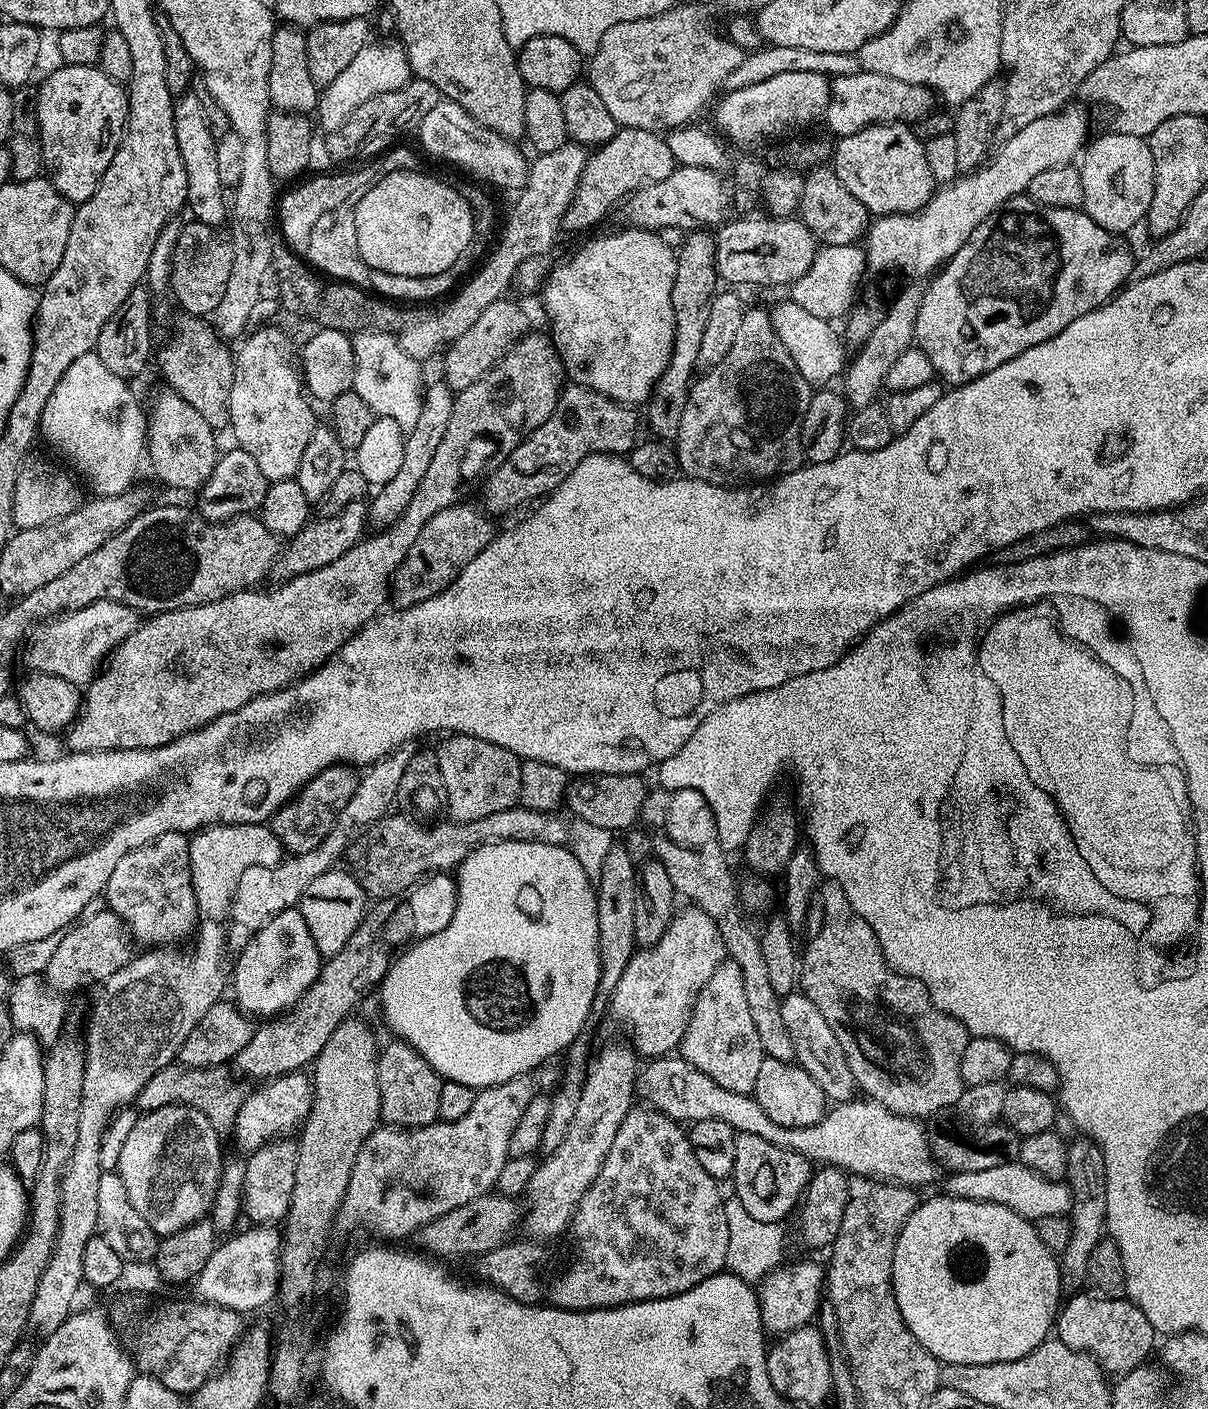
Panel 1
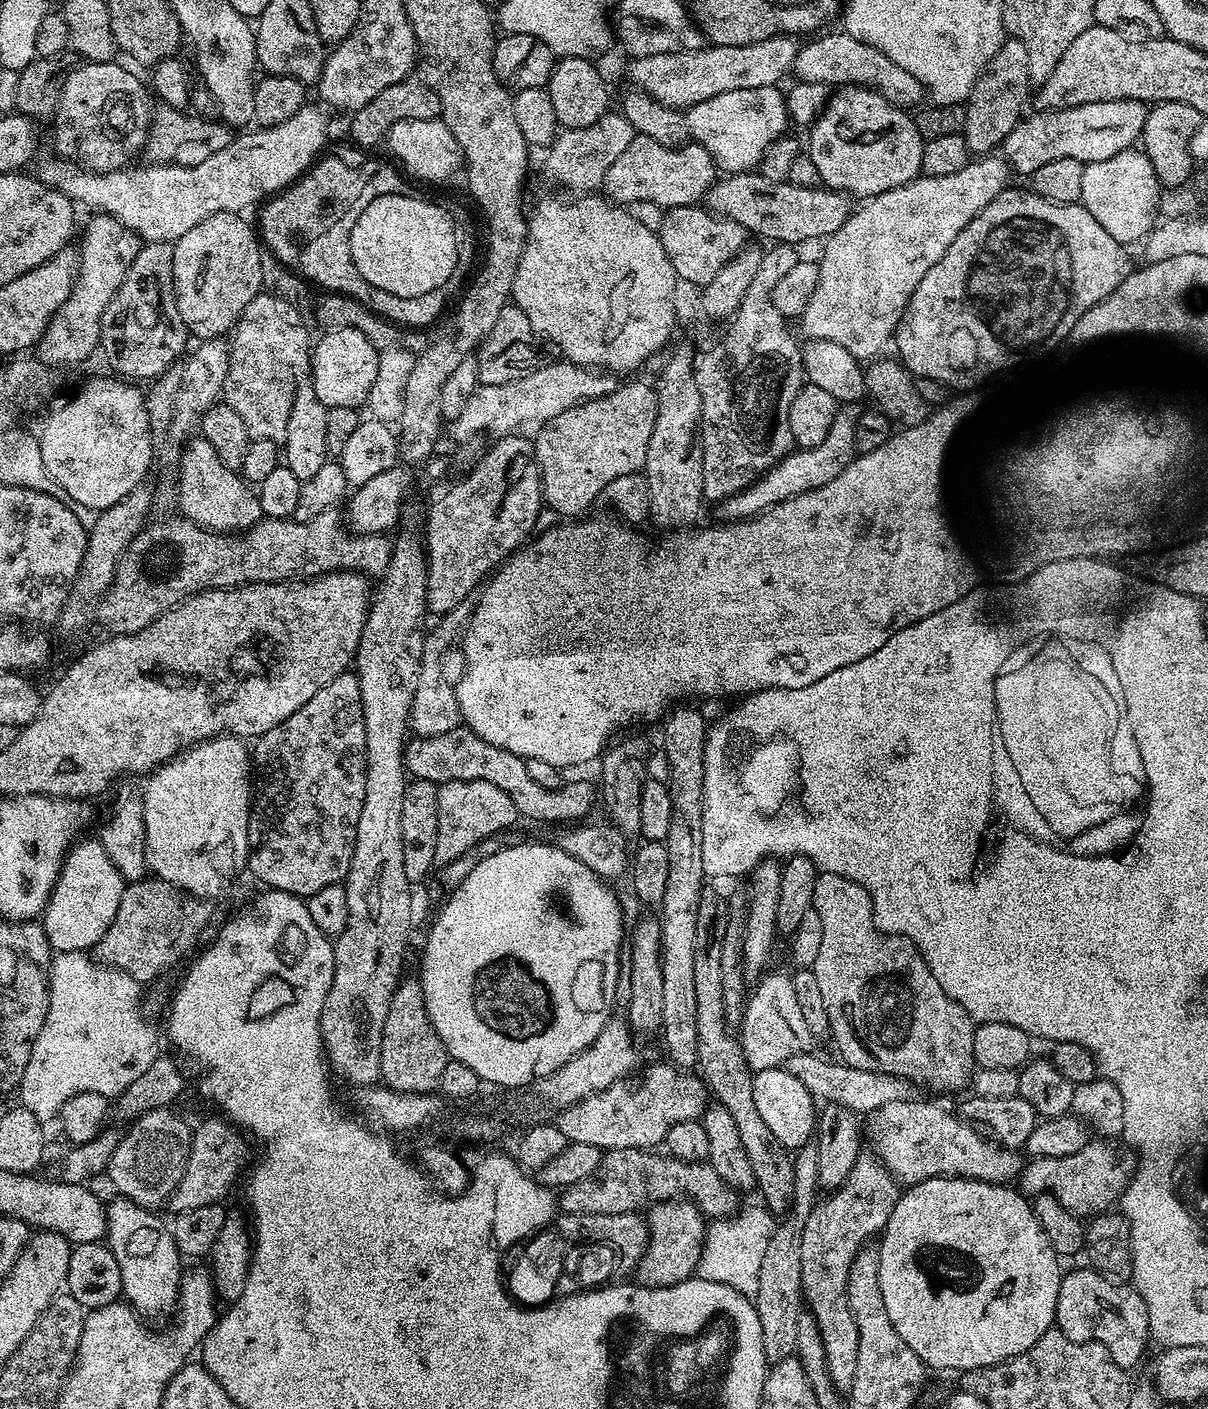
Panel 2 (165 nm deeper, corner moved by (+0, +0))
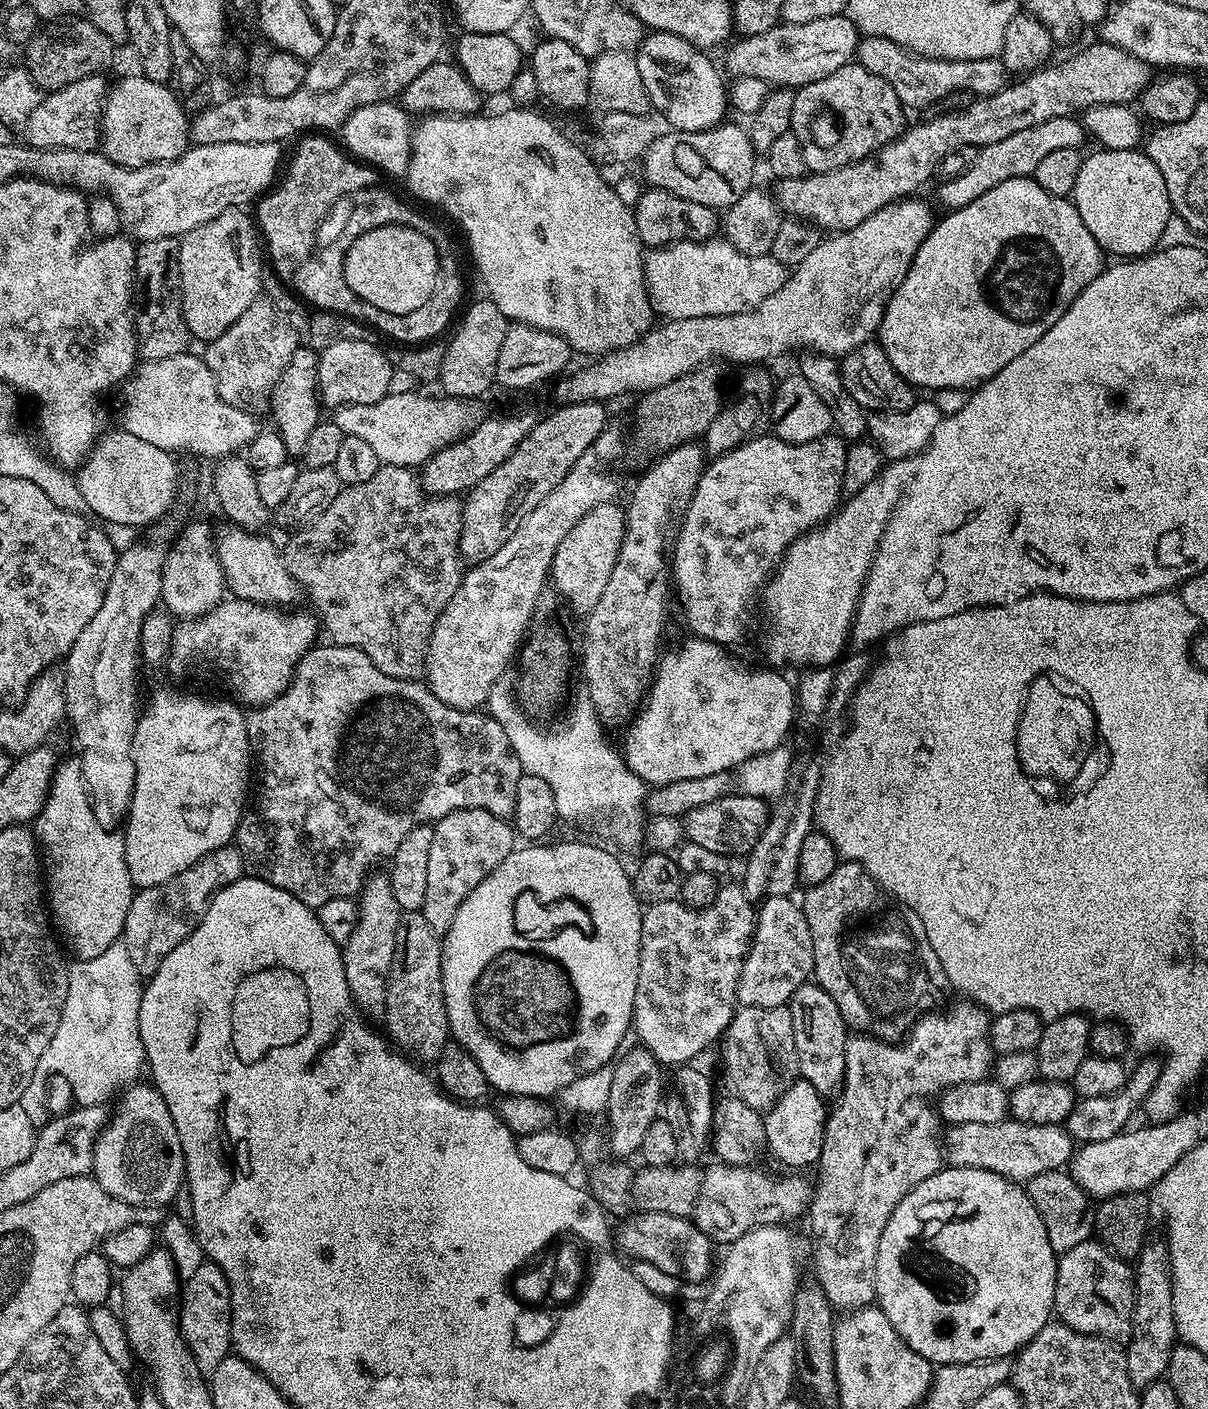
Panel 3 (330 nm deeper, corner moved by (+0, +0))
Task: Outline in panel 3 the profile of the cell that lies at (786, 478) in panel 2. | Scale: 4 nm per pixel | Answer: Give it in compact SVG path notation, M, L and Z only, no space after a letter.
M757 434L751 440L745 440L734 450L724 452L715 457L705 467L703 474L698 478L698 486L692 492L692 500L682 513L682 519L678 524L678 531L674 536L674 547L670 552L670 576L674 581L674 592L680 595L680 608L684 611L684 624L689 628L691 635L698 640L709 640L721 646L733 646L748 632L748 623L752 620L752 603L757 603L758 593L768 583L768 577L776 571L780 557L784 555L797 538L809 532L811 528L821 524L833 512L836 511L842 500L844 492L844 474L846 472L846 454L849 445L835 434L829 434L818 438L814 442L805 444L790 444L782 442L778 437L771 434Z

